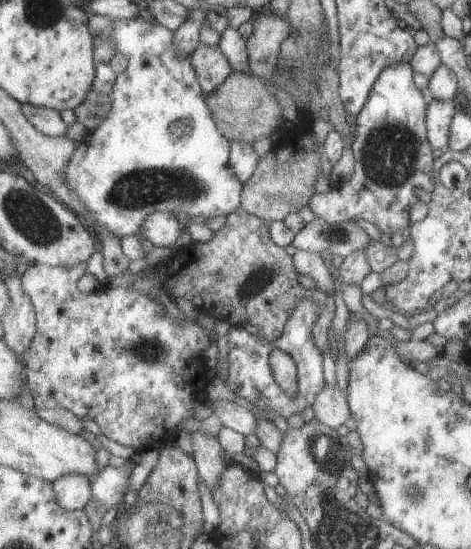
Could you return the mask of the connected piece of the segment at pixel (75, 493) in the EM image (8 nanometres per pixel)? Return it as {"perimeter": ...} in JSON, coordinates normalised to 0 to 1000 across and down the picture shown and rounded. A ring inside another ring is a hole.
{"perimeter":[[[172,862],[138,865],[115,878],[121,913],[142,931],[178,927],[195,913],[197,872]]]}

